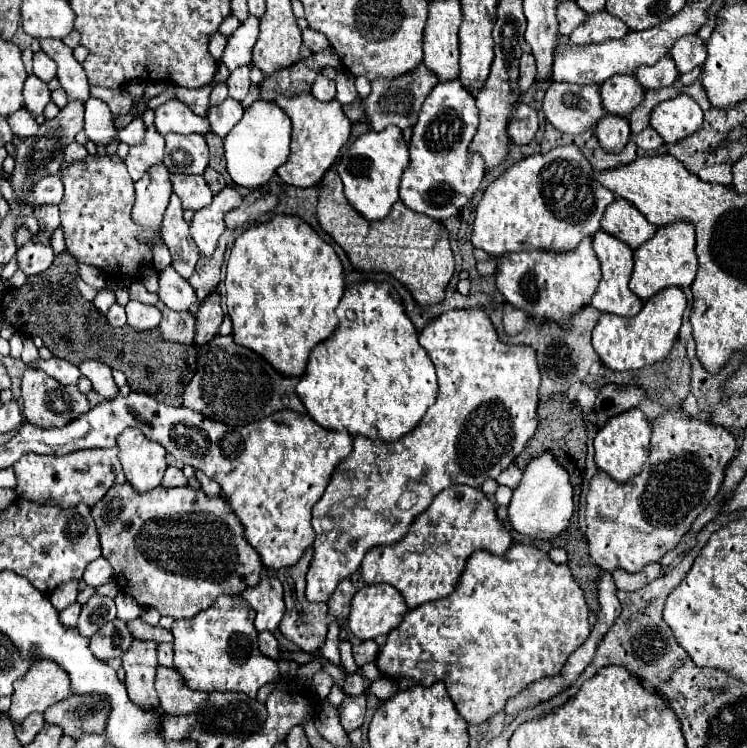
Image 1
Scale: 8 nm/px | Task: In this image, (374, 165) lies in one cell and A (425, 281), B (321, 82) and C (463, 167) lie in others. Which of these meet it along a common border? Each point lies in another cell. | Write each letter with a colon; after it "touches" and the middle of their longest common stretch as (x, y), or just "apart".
A: touches (352, 206)
B: apart
C: touches (404, 171)

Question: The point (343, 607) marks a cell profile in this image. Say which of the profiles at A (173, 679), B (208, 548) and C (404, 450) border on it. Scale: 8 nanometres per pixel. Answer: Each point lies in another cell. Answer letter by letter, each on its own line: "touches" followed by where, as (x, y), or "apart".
A: apart
B: apart
C: touches (336, 587)

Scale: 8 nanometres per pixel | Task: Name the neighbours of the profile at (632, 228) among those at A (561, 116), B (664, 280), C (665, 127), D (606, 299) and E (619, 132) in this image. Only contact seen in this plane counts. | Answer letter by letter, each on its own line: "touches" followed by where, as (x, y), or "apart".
A: apart
B: touches (647, 240)
C: apart
D: touches (618, 238)
E: apart

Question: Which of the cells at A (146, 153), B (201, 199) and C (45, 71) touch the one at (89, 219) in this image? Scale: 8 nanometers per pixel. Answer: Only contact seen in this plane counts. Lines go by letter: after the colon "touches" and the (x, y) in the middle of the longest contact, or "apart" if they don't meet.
A: touches (127, 171)
B: apart
C: apart

